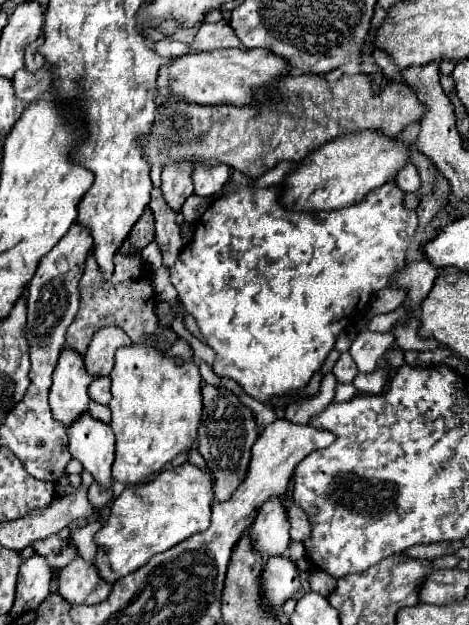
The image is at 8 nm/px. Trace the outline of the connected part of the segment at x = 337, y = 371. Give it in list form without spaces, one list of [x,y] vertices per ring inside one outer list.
[[[344,352],[344,354],[340,356],[340,360],[336,362],[332,374],[334,374],[336,380],[342,382],[342,384],[350,384],[350,382],[354,380],[354,376],[358,374],[358,368],[356,368],[356,364],[354,364],[354,360],[352,360],[352,356],[350,356],[348,352]]]

